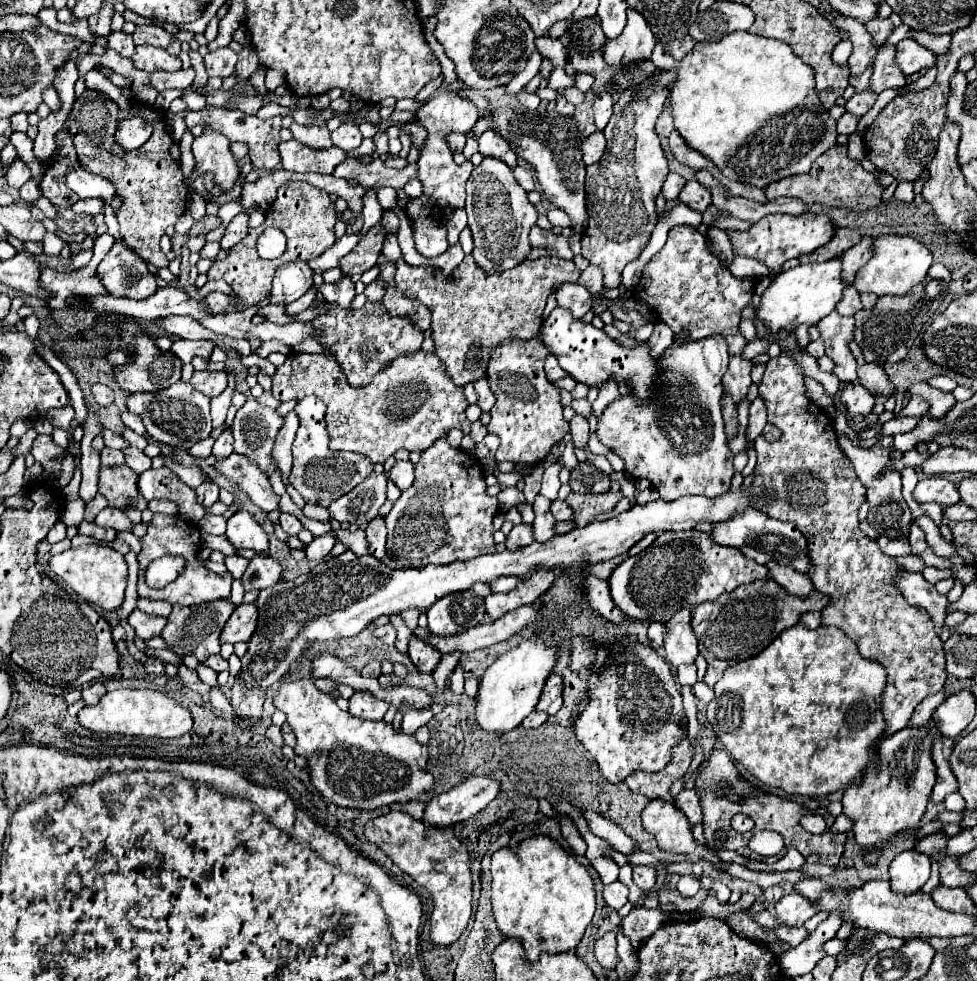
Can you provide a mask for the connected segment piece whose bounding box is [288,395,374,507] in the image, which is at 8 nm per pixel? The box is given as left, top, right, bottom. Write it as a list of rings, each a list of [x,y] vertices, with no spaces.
[[[308,395],[298,401],[294,411],[300,419],[300,429],[298,429],[294,445],[292,445],[294,465],[292,465],[292,473],[288,477],[288,483],[292,487],[296,487],[296,491],[302,495],[302,499],[306,503],[328,507],[338,497],[342,497],[342,493],[348,493],[358,483],[362,483],[372,473],[374,463],[368,457],[362,457],[360,453],[330,451],[328,449],[328,433],[326,433],[326,423],[324,423],[326,405],[322,399]]]

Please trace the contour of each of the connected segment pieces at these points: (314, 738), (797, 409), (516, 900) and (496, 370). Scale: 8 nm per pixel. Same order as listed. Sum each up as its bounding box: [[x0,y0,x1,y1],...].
[[274,679,434,811],[750,353,946,737],[490,835,596,963],[486,337,568,465]]

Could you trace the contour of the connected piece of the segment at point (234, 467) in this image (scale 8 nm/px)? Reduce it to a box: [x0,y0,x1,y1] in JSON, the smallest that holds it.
[216,453,280,513]

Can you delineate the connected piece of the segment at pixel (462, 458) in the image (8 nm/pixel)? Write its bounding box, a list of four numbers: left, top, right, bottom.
[384,437,498,567]

